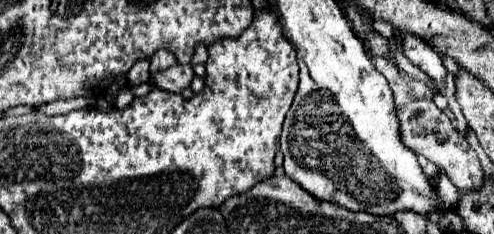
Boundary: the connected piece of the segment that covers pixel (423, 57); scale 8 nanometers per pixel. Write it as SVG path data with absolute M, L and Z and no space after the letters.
M404 35L402 41L402 51L404 55L416 65L420 67L428 77L432 77L436 83L444 83L446 81L446 67L442 63L442 57L420 37L416 35Z

